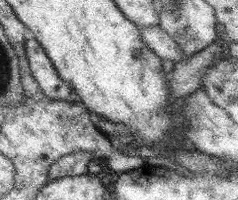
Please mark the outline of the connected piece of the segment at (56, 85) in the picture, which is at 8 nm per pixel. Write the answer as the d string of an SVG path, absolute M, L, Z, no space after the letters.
M26 29L22 36L24 39L23 51L27 58L31 77L48 98L63 103L72 94L69 84L58 78L52 63L34 38L34 33Z

